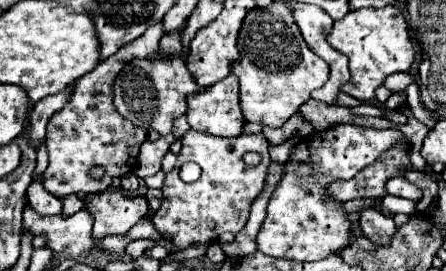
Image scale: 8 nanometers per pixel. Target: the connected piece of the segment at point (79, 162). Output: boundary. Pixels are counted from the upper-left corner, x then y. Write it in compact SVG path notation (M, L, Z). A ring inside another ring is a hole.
M161 23L151 27L143 37L135 39L127 47L121 47L115 55L101 61L91 73L79 79L71 91L67 105L57 111L47 123L47 151L49 151L49 167L43 173L43 187L63 199L75 193L101 193L105 191L115 177L129 175L137 165L139 147L143 141L155 141L159 135L155 131L143 131L135 127L131 121L121 117L113 105L113 83L119 71L133 59L153 59L159 49L159 39L163 37ZM93 167L103 167L103 177L93 179L89 171Z

